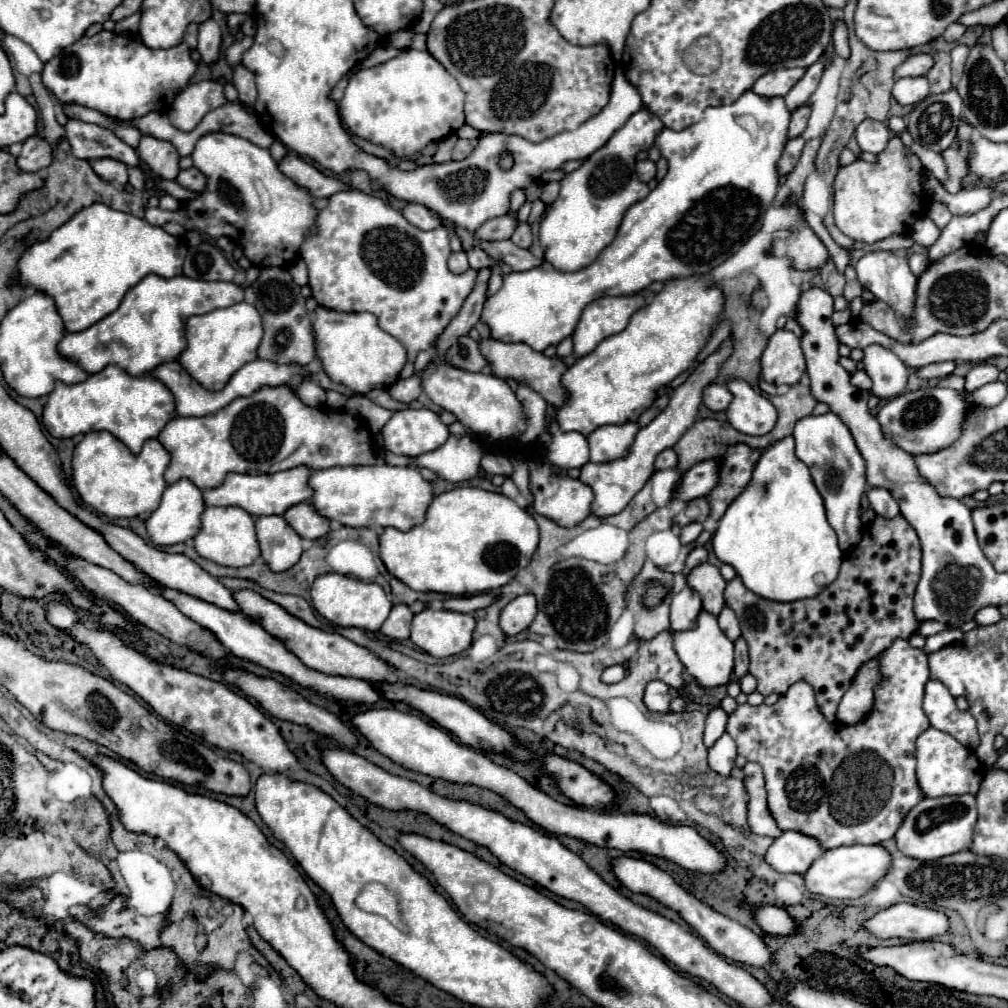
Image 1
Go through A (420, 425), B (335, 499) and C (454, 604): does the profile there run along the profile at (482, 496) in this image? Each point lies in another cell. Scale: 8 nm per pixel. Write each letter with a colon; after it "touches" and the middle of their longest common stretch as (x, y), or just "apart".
A: apart
B: touches (414, 524)
C: touches (472, 595)

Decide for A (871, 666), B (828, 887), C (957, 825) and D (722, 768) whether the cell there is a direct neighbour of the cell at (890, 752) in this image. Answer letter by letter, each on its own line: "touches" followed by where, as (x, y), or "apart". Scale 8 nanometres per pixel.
A: touches (874, 697)
B: touches (853, 844)
C: touches (906, 814)
D: touches (733, 740)

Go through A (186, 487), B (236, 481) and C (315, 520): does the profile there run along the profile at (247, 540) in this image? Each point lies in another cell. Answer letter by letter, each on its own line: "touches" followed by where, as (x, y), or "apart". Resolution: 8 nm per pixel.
A: touches (200, 523)
B: touches (235, 506)
C: apart

